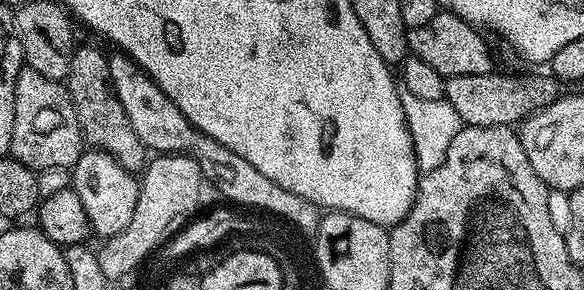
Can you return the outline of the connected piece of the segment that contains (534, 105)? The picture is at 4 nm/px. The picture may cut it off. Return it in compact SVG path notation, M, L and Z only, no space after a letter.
M499 73L453 76L446 79L443 96L449 104L453 104L464 126L514 127L531 114L550 105L560 95L561 84L554 75L518 77L515 74Z

